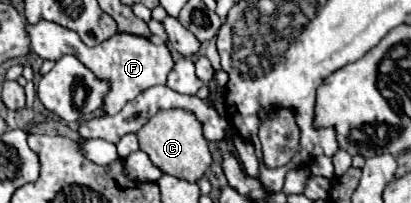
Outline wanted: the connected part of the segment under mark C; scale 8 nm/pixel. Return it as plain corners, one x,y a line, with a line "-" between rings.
183,109
159,111
139,133
139,149
149,155
151,163
159,167
163,173
173,175
177,179
185,179
189,183
197,183
211,165
211,153
207,147
207,139
203,137
201,123
195,115

